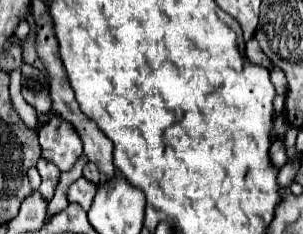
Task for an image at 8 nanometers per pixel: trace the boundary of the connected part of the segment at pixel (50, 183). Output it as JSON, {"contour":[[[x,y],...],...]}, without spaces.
{"contour":[[[41,156],[39,162],[37,162],[37,170],[39,170],[39,174],[41,174],[39,192],[43,194],[43,198],[51,200],[51,194],[55,194],[55,186],[57,186],[57,182],[59,182],[61,170],[59,170],[53,162],[49,162],[47,158],[43,158],[43,156]]]}

